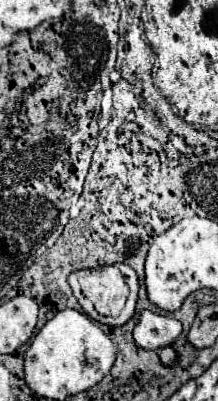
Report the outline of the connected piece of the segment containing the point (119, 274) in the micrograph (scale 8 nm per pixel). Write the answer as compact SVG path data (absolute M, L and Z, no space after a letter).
M114 264L114 266L100 266L92 270L78 270L68 276L68 284L82 306L84 314L88 314L92 320L108 326L122 326L126 324L136 306L138 298L138 276L128 264Z

